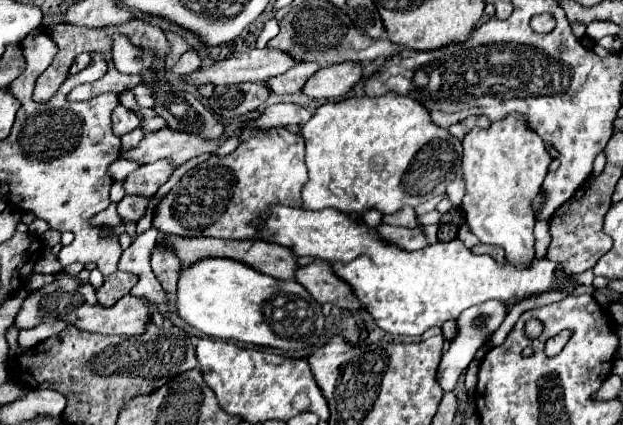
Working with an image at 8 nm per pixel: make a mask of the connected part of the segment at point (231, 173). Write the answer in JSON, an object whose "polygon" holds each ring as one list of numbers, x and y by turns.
{"polygon":[[271,128,255,138,241,142,235,152,227,156,213,156,203,164,187,170,171,192,161,200,153,226,163,234,177,236,211,236,211,238,257,238,257,224,271,204,301,206,299,194,307,182,307,166,303,162,305,144,301,134,293,134,285,128]]}

